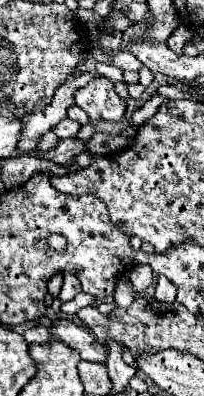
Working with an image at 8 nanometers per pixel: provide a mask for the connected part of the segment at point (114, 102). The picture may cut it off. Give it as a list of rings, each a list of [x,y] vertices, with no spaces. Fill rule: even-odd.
[[[104,76],[92,78],[84,88],[74,92],[80,106],[92,120],[122,120],[126,102],[116,94],[114,82]]]

